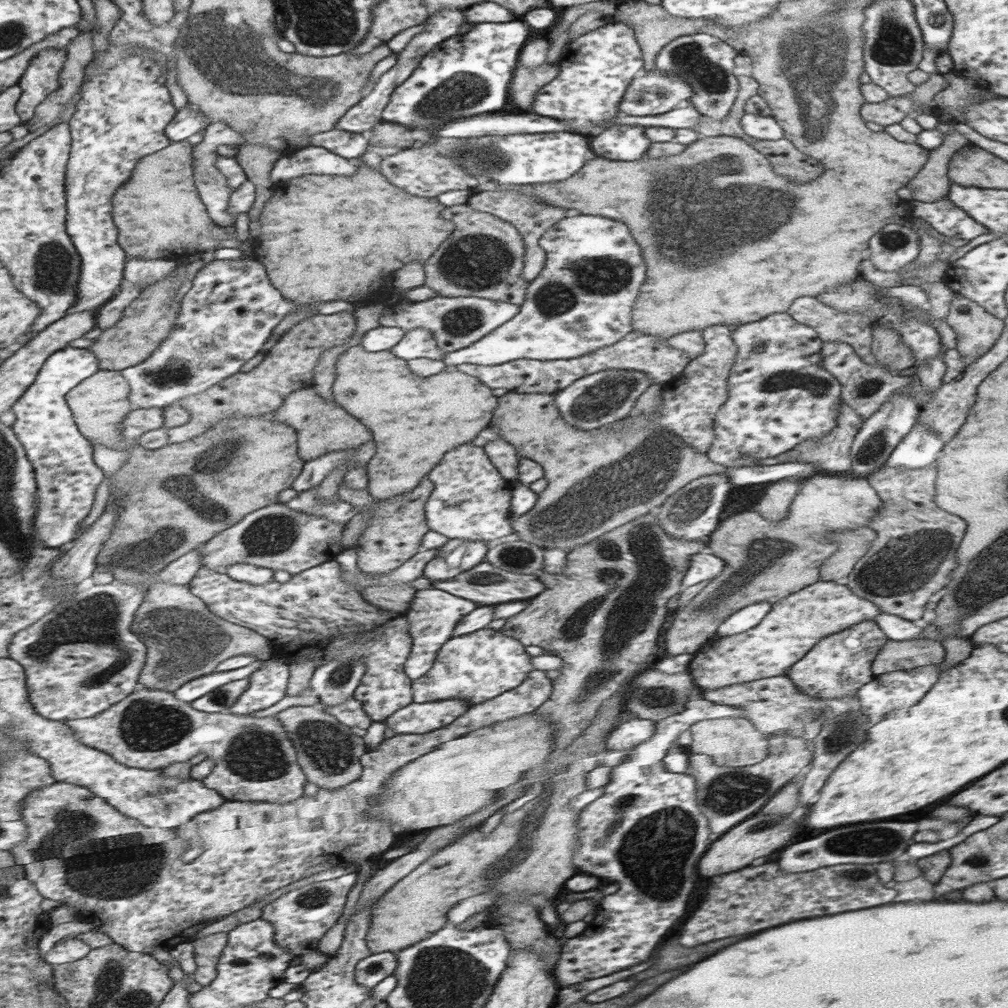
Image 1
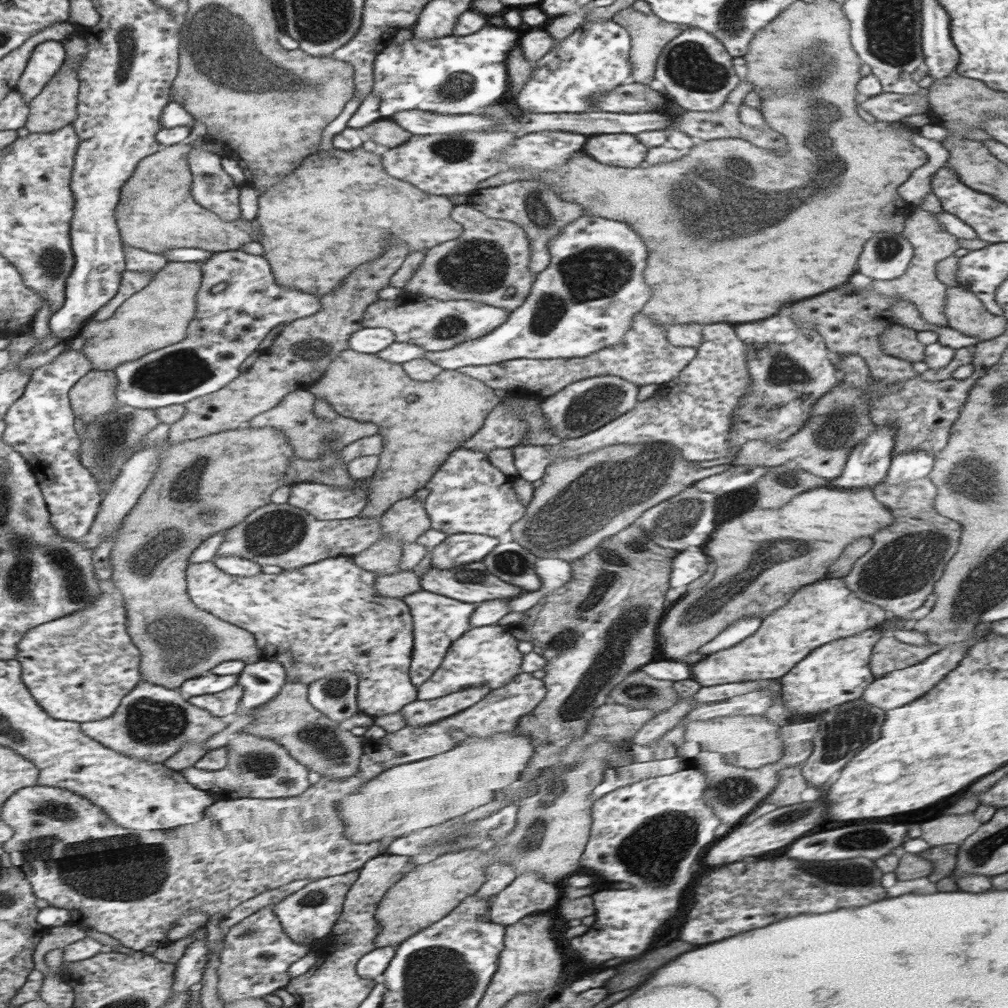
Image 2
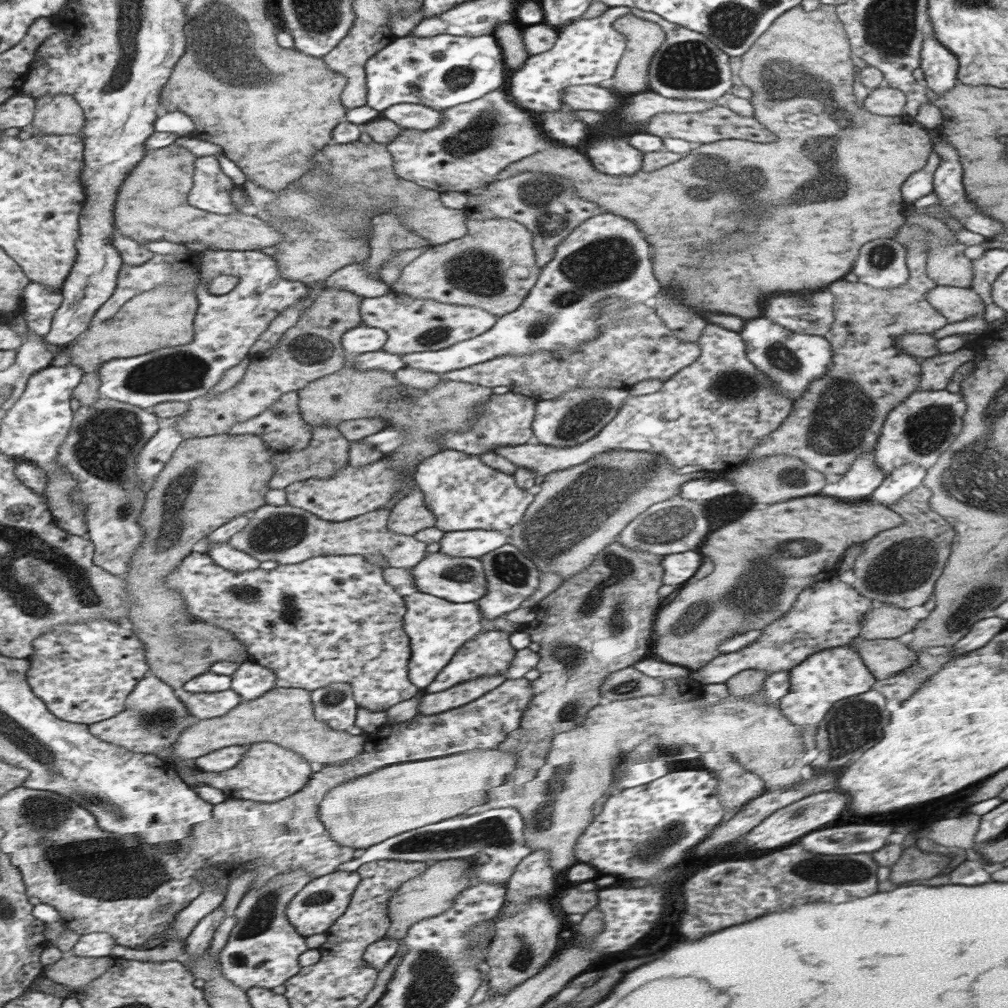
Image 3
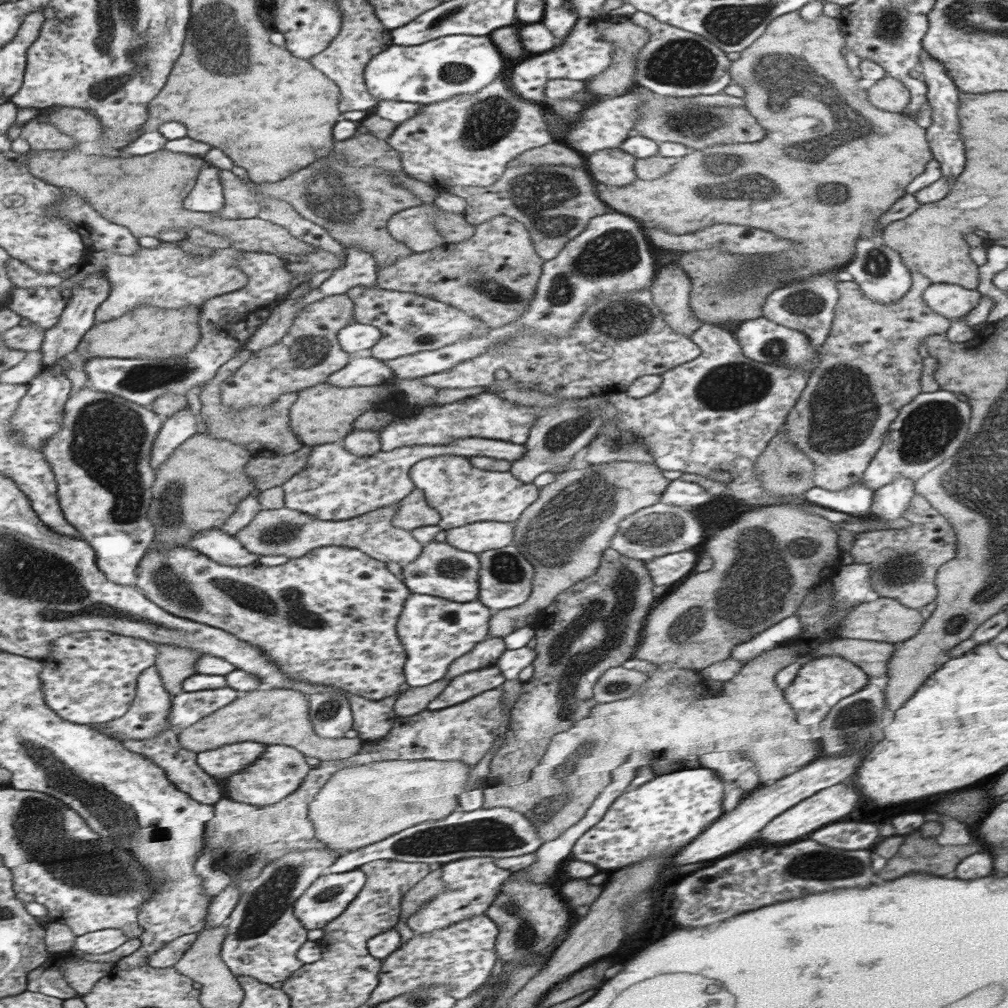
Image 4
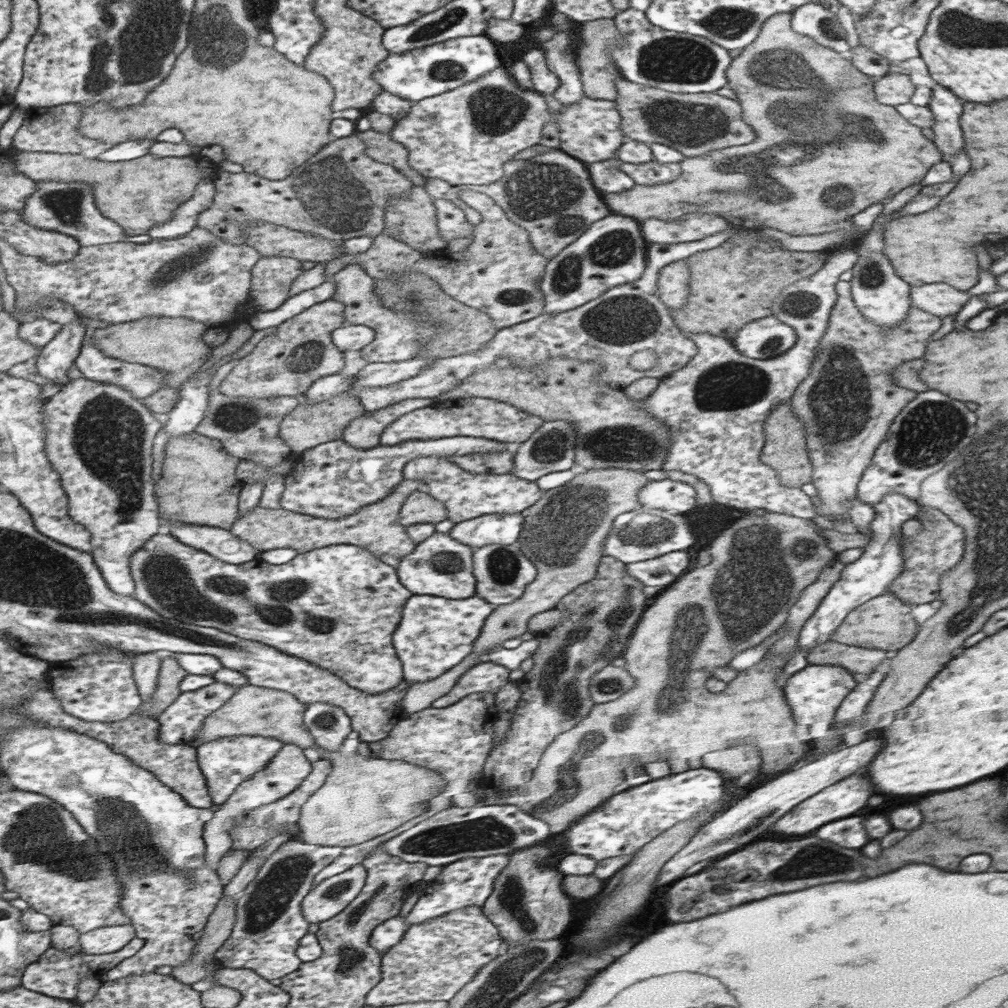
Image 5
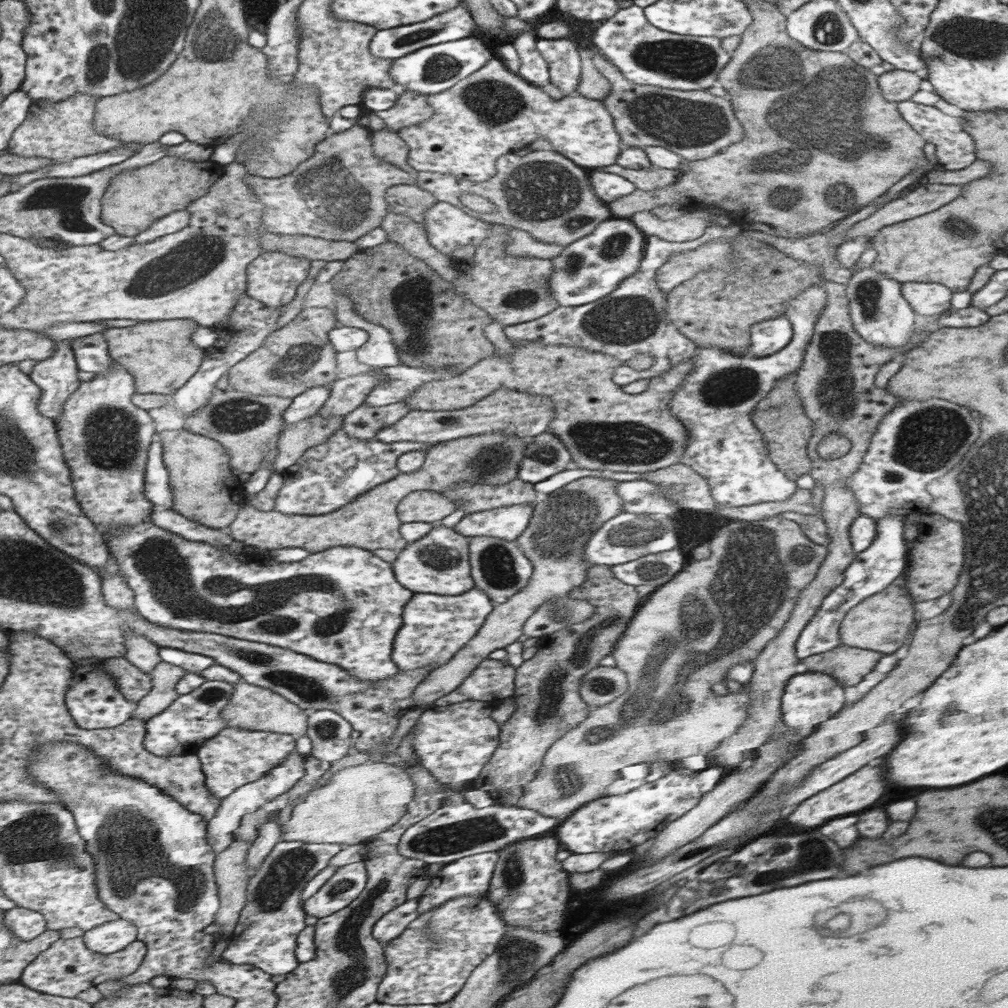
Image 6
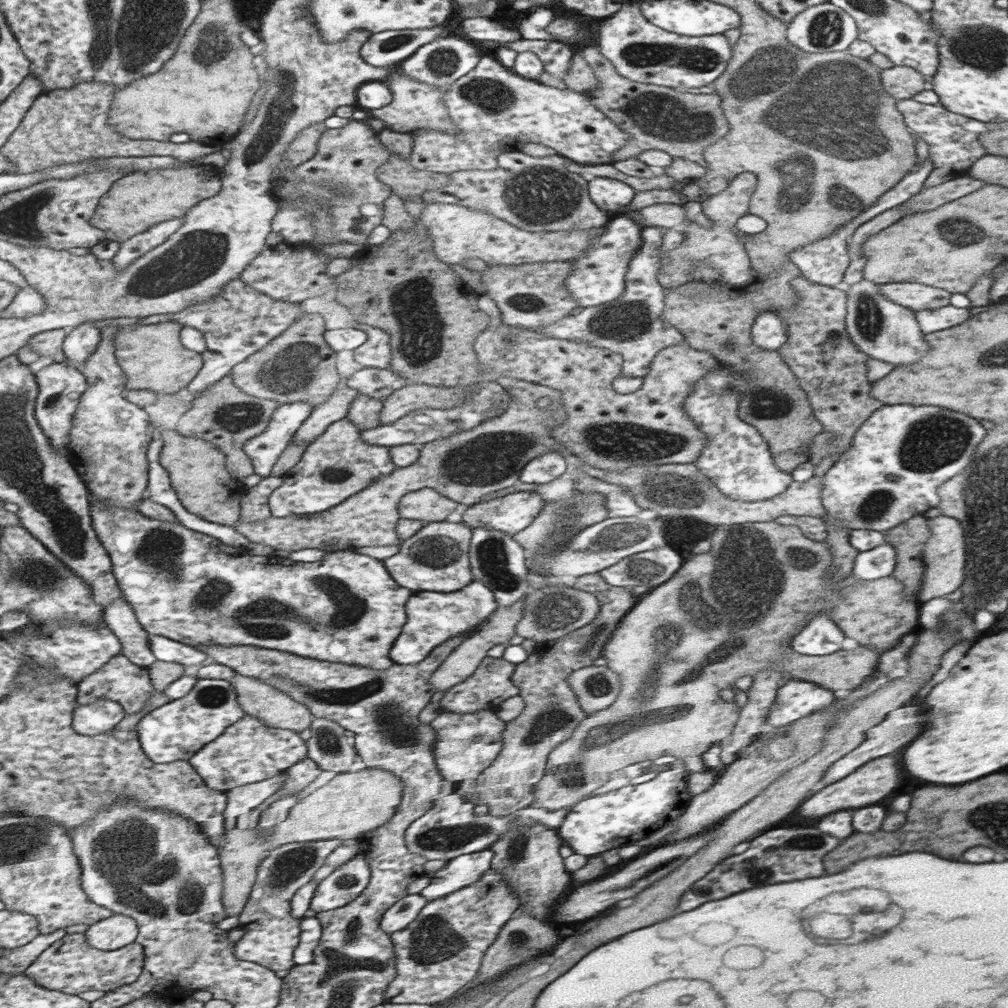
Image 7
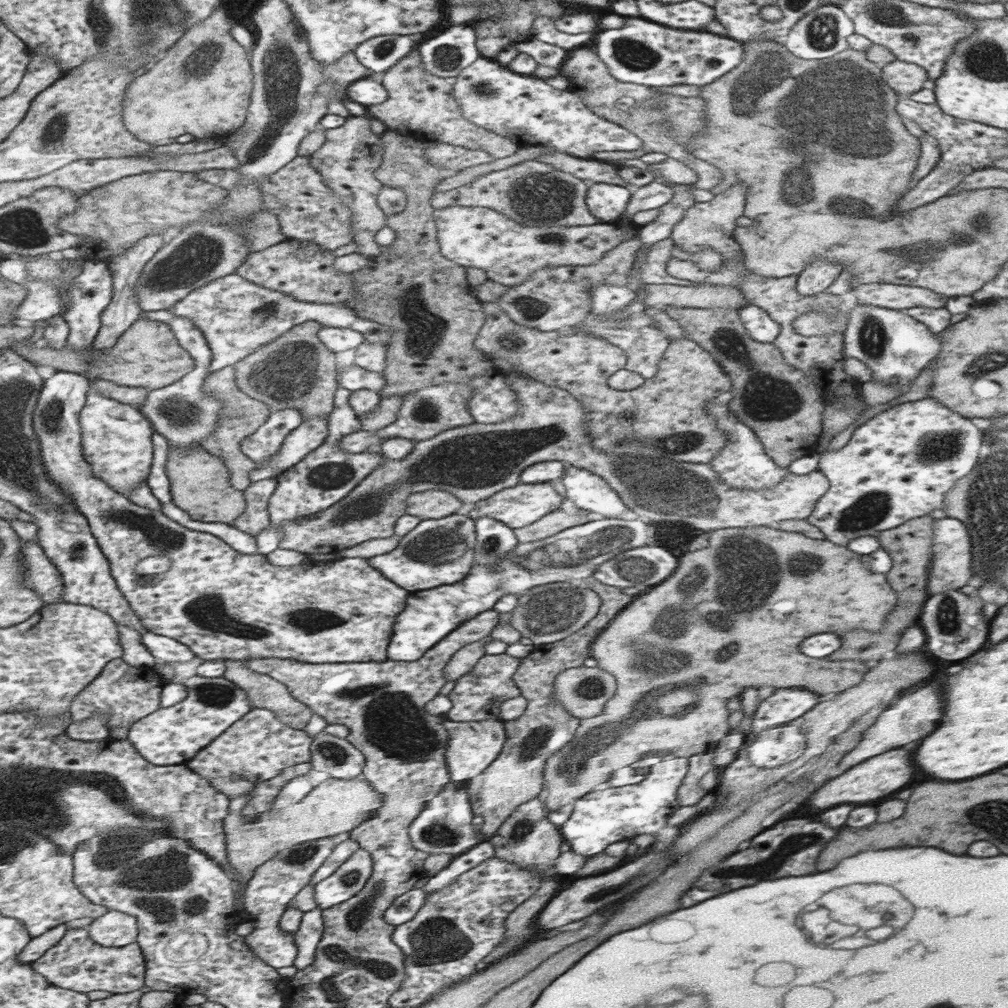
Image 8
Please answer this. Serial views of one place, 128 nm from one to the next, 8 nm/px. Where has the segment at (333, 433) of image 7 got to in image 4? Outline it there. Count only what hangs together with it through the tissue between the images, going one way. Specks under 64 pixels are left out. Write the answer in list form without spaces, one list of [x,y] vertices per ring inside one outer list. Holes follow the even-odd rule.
[[[463,438],[453,440],[452,443],[443,445],[413,445],[404,446],[393,449],[392,451],[377,451],[372,456],[354,456],[345,448],[342,442],[327,443],[314,446],[310,453],[308,466],[299,472],[296,476],[289,479],[283,488],[286,492],[286,507],[293,510],[313,515],[321,520],[328,521],[344,521],[353,517],[365,514],[369,511],[375,511],[381,507],[387,507],[393,503],[400,502],[411,494],[413,486],[411,478],[408,476],[410,469],[418,462],[435,456],[463,456],[475,457],[483,456],[496,460],[507,460],[510,464],[517,461],[525,453],[524,444],[513,444],[511,442],[503,442],[501,440],[489,440],[485,438]]]

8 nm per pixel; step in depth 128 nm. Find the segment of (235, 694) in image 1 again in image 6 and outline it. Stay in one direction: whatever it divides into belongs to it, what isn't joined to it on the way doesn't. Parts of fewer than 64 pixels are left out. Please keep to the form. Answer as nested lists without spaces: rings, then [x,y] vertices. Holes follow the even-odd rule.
[[[205,681],[193,692],[180,695],[167,711],[148,720],[145,748],[155,756],[197,754],[201,746],[227,728],[227,719],[222,713],[227,708],[234,690],[235,686],[230,682]]]

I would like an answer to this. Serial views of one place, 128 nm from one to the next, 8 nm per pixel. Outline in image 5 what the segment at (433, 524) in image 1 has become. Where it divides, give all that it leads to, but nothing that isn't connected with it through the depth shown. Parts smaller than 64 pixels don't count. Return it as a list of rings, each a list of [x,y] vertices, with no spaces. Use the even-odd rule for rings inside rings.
[[[421,456],[409,460],[404,465],[403,476],[405,479],[423,482],[422,489],[429,491],[438,501],[443,502],[448,511],[447,519],[453,524],[475,519],[481,515],[520,513],[535,504],[543,494],[543,491],[535,485],[535,481],[521,480],[511,472],[503,475],[464,472],[445,457]]]

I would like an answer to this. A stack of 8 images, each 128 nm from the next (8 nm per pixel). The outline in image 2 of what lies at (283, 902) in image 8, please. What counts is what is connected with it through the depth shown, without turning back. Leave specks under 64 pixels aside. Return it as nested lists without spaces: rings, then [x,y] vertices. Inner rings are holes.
[[[267,906],[256,914],[236,924],[226,935],[225,949],[219,966],[219,995],[221,1002],[236,1002],[241,999],[258,999],[272,995],[275,990],[287,988],[292,976],[290,968],[312,949],[307,944],[293,941],[273,907]]]

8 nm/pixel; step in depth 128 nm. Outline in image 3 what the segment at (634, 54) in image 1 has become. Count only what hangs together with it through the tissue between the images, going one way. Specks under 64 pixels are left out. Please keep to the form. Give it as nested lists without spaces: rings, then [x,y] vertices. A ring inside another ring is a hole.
[[[608,7],[597,17],[577,19],[566,24],[558,31],[557,38],[549,51],[528,56],[519,69],[511,72],[509,78],[509,94],[523,108],[533,112],[553,112],[564,105],[565,87],[573,85],[597,85],[601,80],[614,78],[616,67],[619,64],[625,48],[627,38],[617,32],[613,22],[629,13],[629,7]]]

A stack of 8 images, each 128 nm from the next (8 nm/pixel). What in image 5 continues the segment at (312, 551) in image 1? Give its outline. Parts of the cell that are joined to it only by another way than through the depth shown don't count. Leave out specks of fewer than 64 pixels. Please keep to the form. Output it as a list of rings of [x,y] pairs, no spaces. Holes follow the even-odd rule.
[[[403,478],[400,486],[396,486],[396,490],[392,490],[392,494],[389,494],[388,498],[361,507],[361,510],[355,511],[351,515],[341,514],[339,518],[309,516],[283,508],[268,509],[257,506],[255,509],[251,509],[251,513],[247,511],[243,517],[239,517],[231,532],[234,536],[249,542],[260,552],[293,548],[303,554],[317,548],[349,544],[368,549],[377,559],[381,554],[389,554],[400,559],[405,555],[412,554],[413,547],[415,547],[407,536],[405,528],[397,524],[400,508],[408,495],[422,487],[424,487],[423,482]]]

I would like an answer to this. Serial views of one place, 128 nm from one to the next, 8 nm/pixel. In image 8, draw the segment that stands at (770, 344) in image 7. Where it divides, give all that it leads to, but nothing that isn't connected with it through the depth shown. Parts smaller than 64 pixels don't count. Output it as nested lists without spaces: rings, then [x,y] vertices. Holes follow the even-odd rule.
[[[747,304],[738,309],[738,316],[747,334],[757,342],[771,343],[780,332],[780,325],[762,308]]]

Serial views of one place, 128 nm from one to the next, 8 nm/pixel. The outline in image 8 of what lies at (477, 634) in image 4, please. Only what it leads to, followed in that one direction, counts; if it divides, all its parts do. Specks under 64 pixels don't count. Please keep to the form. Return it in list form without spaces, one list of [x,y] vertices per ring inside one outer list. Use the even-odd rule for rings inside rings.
[[[627,508],[623,510],[619,518],[602,517],[601,520],[590,520],[585,524],[567,528],[558,532],[557,536],[544,538],[537,543],[517,543],[495,565],[489,565],[489,567],[473,565],[473,571],[469,572],[469,575],[465,575],[465,578],[461,579],[459,583],[444,584],[440,587],[429,588],[425,592],[413,592],[413,596],[407,596],[409,604],[405,600],[405,612],[399,612],[395,616],[393,634],[387,643],[386,658],[403,660],[403,662],[421,659],[425,650],[429,650],[435,642],[439,642],[453,628],[457,628],[466,620],[493,608],[501,596],[505,596],[505,594],[522,595],[530,588],[554,582],[568,582],[574,587],[579,587],[580,581],[591,576],[597,565],[609,560],[613,554],[617,554],[617,550],[601,554],[601,546],[599,546],[599,550],[597,550],[597,544],[593,546],[595,540],[601,540],[597,536],[609,532],[611,539],[619,539],[623,543],[627,542],[625,550],[641,547],[647,538],[651,538],[653,526],[645,526],[643,530],[635,530],[633,534],[629,534],[629,529],[627,529],[631,526],[629,518],[638,515],[639,513]],[[611,527],[617,528],[611,530]],[[606,528],[609,530],[605,530]],[[587,544],[591,544],[591,546],[587,546]],[[583,548],[591,548],[591,550],[587,550],[587,554],[591,554],[591,556],[595,554],[595,558],[589,558],[585,562],[577,562],[573,566],[573,558],[585,554],[585,552],[581,552]]]

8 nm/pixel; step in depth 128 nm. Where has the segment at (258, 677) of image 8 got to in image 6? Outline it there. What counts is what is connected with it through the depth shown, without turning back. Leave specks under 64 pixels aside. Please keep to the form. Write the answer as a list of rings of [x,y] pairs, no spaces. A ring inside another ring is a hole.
[[[242,680],[235,683],[234,686],[233,696],[222,713],[223,717],[227,719],[227,727],[290,734],[296,738],[308,736],[310,711],[301,708],[300,705],[296,705],[293,701],[287,700],[281,693],[256,684],[249,684],[249,681]]]

